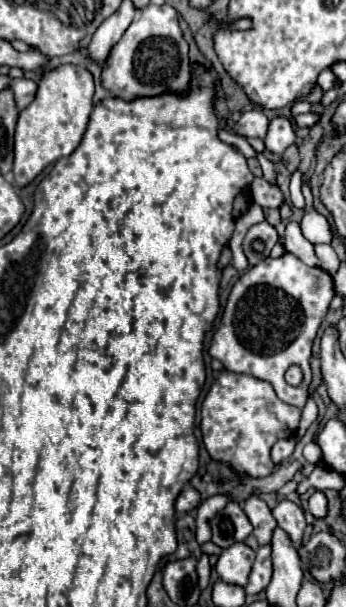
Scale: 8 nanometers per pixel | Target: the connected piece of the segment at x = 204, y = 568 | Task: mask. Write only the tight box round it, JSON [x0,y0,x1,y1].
[197,554,211,589]

